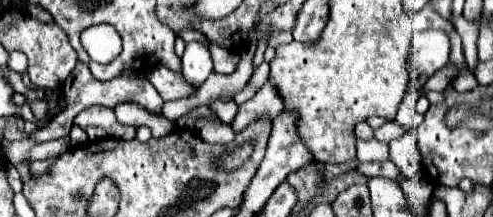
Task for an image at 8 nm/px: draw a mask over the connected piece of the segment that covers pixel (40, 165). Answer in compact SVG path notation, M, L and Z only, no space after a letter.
M48 157L48 159L42 159L42 161L32 161L32 163L30 163L30 173L32 173L34 177L44 175L56 159L58 159L58 157Z

